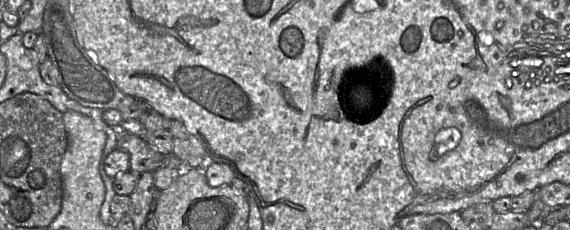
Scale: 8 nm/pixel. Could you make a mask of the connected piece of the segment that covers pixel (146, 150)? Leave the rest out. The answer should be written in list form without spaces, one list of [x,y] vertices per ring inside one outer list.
[[[118,132],[117,150],[122,150],[129,154],[130,172],[133,172],[136,175],[141,175],[144,172],[154,172],[163,166],[178,166],[180,169],[184,169],[182,162],[176,158],[173,153],[170,155],[164,155],[156,151],[145,141],[143,135],[136,135],[133,133],[119,135]]]

